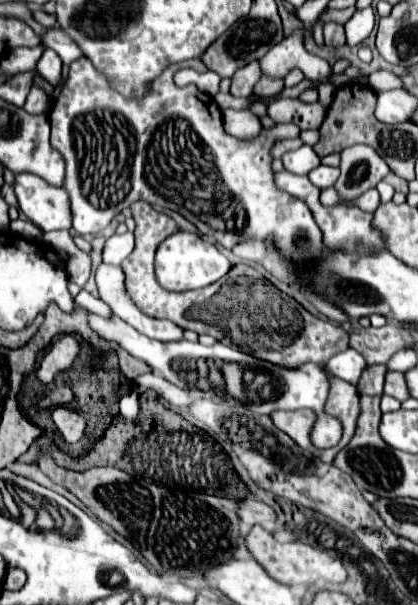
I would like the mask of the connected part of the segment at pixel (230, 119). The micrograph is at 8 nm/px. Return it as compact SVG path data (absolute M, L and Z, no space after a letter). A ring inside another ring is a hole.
M222 110L222 118L224 118L224 130L232 132L232 136L238 138L254 138L258 134L258 130L262 130L260 120L248 112L248 110Z

